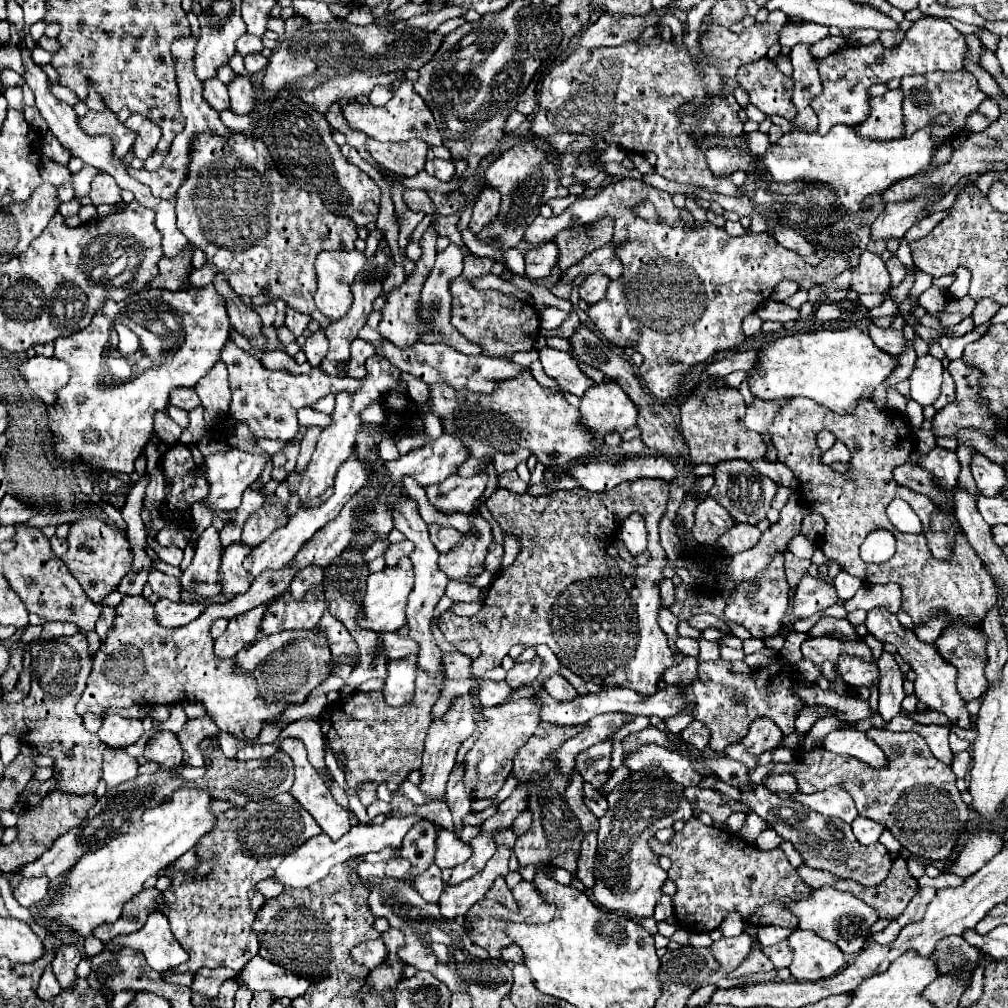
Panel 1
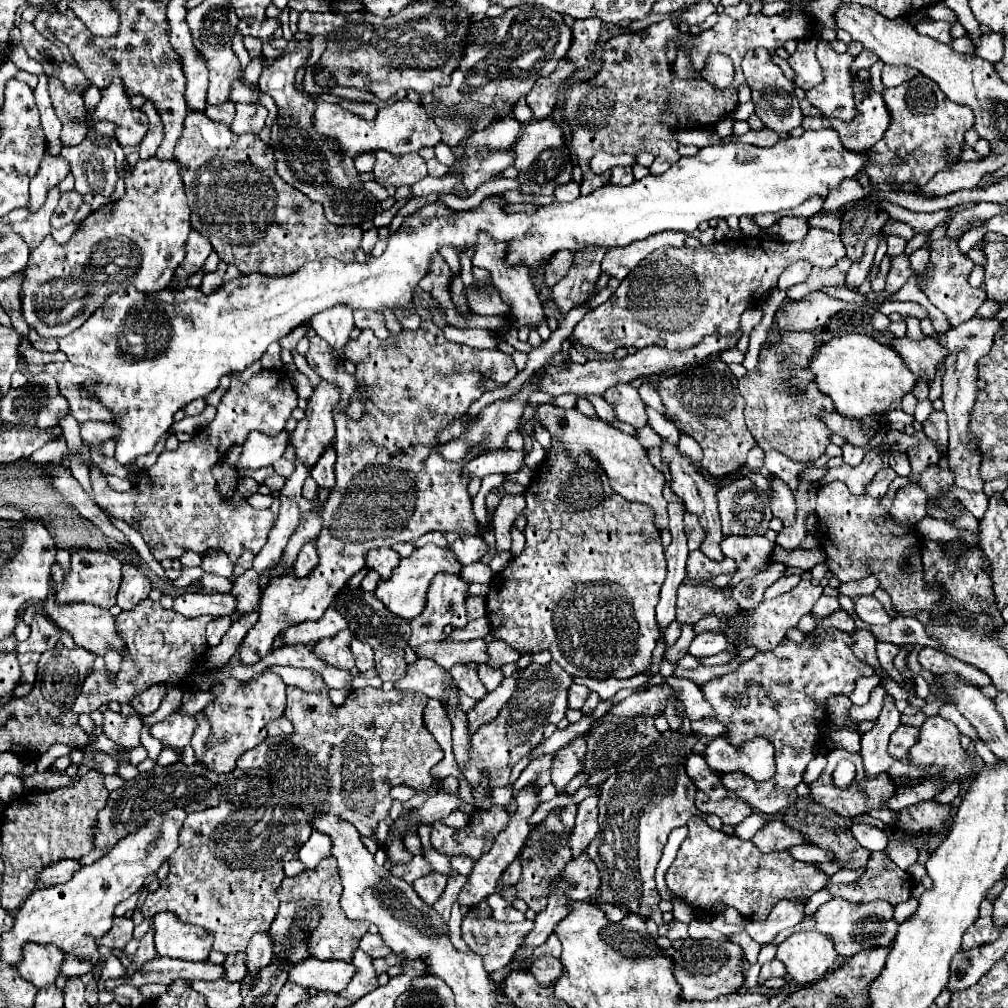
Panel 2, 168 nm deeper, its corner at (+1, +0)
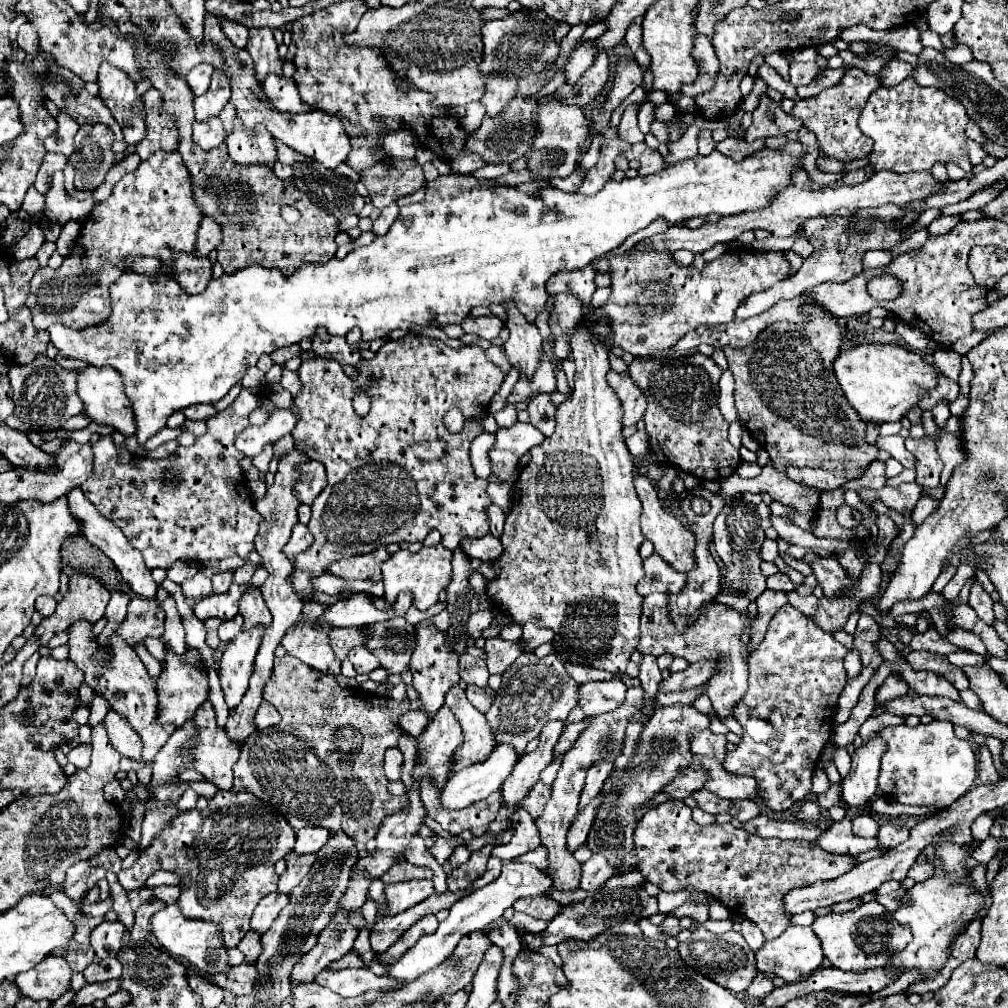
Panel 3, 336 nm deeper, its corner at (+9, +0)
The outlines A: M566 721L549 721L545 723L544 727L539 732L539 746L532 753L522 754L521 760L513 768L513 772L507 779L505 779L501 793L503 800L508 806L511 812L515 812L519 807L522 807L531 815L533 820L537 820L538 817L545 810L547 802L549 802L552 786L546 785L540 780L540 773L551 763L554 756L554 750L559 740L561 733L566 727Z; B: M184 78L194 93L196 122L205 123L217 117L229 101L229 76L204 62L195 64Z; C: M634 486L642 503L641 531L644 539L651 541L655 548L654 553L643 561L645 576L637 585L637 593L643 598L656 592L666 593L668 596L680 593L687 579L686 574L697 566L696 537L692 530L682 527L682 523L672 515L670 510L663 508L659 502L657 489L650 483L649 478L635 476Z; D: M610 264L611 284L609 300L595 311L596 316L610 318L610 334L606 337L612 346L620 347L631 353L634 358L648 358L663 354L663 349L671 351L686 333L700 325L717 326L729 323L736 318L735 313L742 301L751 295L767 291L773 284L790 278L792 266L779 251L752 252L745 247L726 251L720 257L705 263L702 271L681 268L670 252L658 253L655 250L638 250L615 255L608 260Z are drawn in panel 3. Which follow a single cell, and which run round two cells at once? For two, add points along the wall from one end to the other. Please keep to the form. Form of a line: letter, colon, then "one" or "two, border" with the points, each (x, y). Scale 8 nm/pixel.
A: two, border (540, 780), (528, 791), (519, 804), (520, 806)
B: two, border (214, 69), (208, 89), (202, 94), (194, 96)
C: two, border (654, 553), (673, 569), (686, 573)
D: one

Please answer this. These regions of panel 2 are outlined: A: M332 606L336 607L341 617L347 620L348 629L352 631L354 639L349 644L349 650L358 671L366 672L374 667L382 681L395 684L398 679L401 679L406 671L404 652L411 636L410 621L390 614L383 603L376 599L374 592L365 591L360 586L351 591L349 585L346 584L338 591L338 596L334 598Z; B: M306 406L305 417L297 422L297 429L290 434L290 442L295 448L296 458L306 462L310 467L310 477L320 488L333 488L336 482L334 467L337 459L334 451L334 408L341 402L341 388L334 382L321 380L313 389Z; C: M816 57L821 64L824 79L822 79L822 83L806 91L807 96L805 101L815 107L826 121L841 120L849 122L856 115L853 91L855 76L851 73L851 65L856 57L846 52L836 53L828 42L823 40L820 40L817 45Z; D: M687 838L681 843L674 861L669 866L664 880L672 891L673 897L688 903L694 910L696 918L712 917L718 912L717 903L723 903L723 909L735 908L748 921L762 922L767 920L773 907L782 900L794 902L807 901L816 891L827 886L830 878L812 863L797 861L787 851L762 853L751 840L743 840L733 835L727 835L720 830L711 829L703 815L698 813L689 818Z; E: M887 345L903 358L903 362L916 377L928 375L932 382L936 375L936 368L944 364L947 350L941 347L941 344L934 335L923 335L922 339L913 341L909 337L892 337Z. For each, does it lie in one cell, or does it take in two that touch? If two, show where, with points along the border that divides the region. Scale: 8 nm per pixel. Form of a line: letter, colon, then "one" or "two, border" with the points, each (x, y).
A: two, border (354, 638), (364, 641), (373, 651), (374, 666)
B: two, border (333, 444), (331, 443), (320, 454), (312, 467)
C: one
D: one
E: one

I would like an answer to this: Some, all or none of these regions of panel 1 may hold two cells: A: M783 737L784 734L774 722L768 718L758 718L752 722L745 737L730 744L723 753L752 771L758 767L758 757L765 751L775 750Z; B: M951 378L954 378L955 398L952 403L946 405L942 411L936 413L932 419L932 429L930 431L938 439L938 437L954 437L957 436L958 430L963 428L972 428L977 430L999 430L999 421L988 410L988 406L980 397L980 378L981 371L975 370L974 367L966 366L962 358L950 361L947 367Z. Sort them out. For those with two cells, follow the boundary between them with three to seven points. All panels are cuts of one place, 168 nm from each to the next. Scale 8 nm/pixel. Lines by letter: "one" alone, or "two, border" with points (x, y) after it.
A: one
B: one

